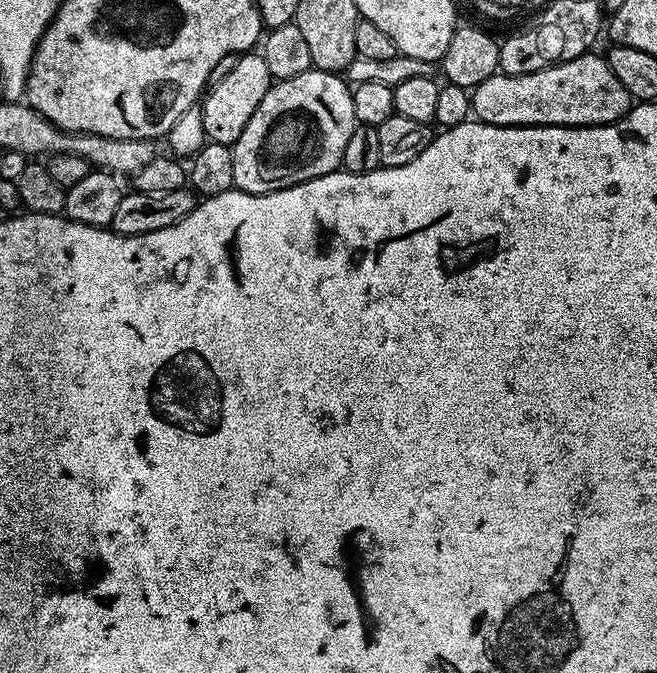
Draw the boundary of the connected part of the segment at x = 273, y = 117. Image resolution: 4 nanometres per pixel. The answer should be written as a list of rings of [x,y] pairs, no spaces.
[[[313,70],[298,74],[298,78],[275,81],[250,122],[246,122],[242,138],[231,145],[235,187],[250,194],[266,194],[337,171],[343,165],[346,141],[354,134],[356,125],[352,88],[343,75]]]

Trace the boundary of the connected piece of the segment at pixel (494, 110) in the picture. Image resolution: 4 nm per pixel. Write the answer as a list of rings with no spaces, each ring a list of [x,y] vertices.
[[[585,54],[534,74],[486,78],[471,89],[472,116],[481,124],[505,126],[595,126],[615,124],[633,107],[632,95],[618,82],[603,55]]]

